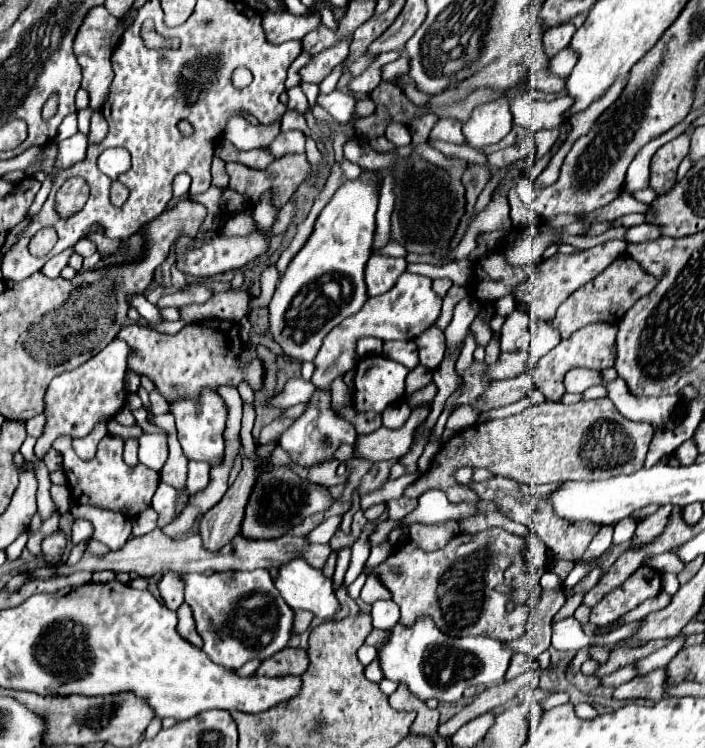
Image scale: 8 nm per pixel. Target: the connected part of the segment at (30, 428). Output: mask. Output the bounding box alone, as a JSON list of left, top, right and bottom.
[25,413,46,438]

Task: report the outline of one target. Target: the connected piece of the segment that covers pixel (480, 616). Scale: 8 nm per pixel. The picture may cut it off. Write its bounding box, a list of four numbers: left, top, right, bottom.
[363,530,543,642]

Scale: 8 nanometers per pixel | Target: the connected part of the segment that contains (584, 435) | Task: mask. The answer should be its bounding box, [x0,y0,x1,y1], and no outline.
[403,398,651,502]

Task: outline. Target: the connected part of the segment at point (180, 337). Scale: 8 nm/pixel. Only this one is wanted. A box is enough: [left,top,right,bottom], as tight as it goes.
[121,320,265,402]

